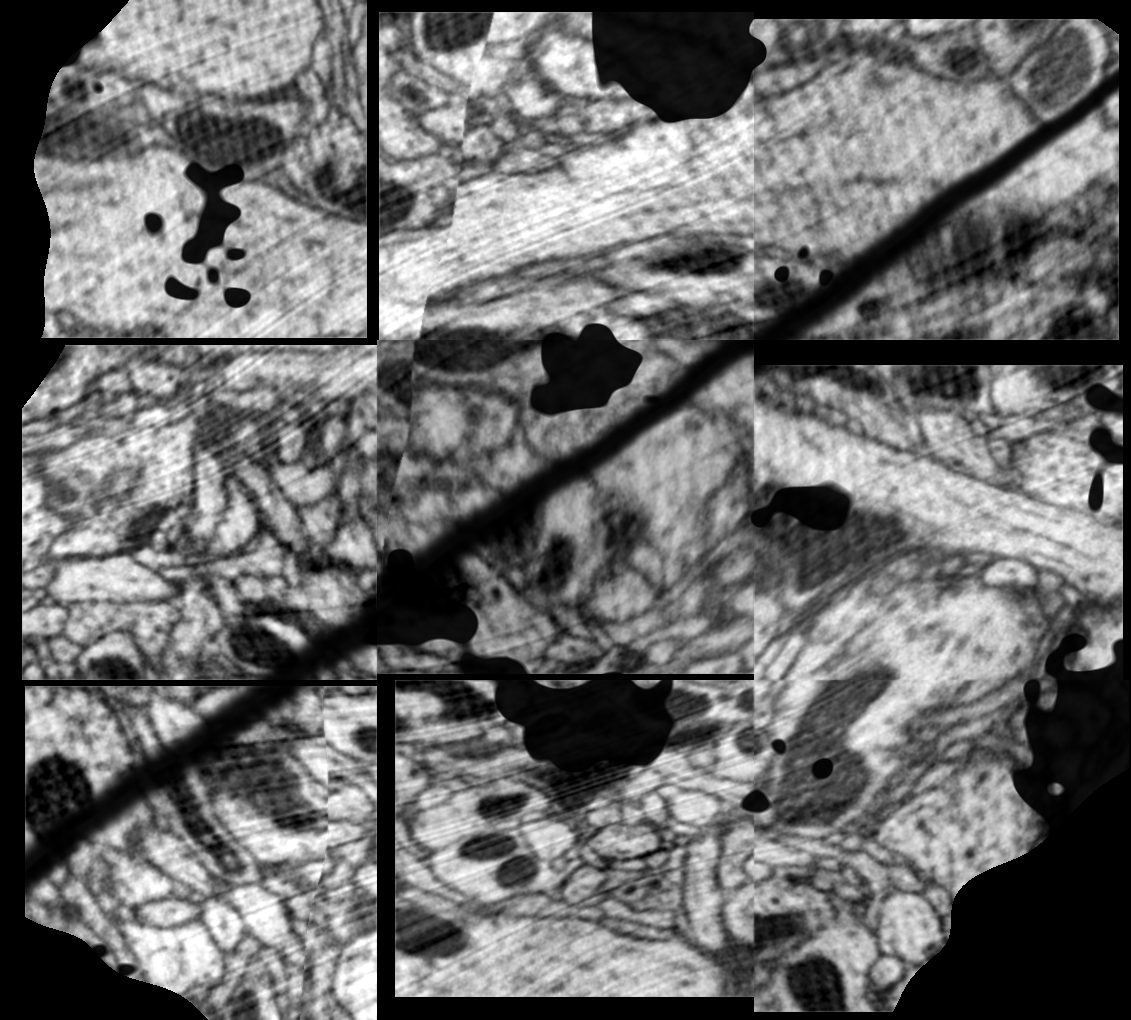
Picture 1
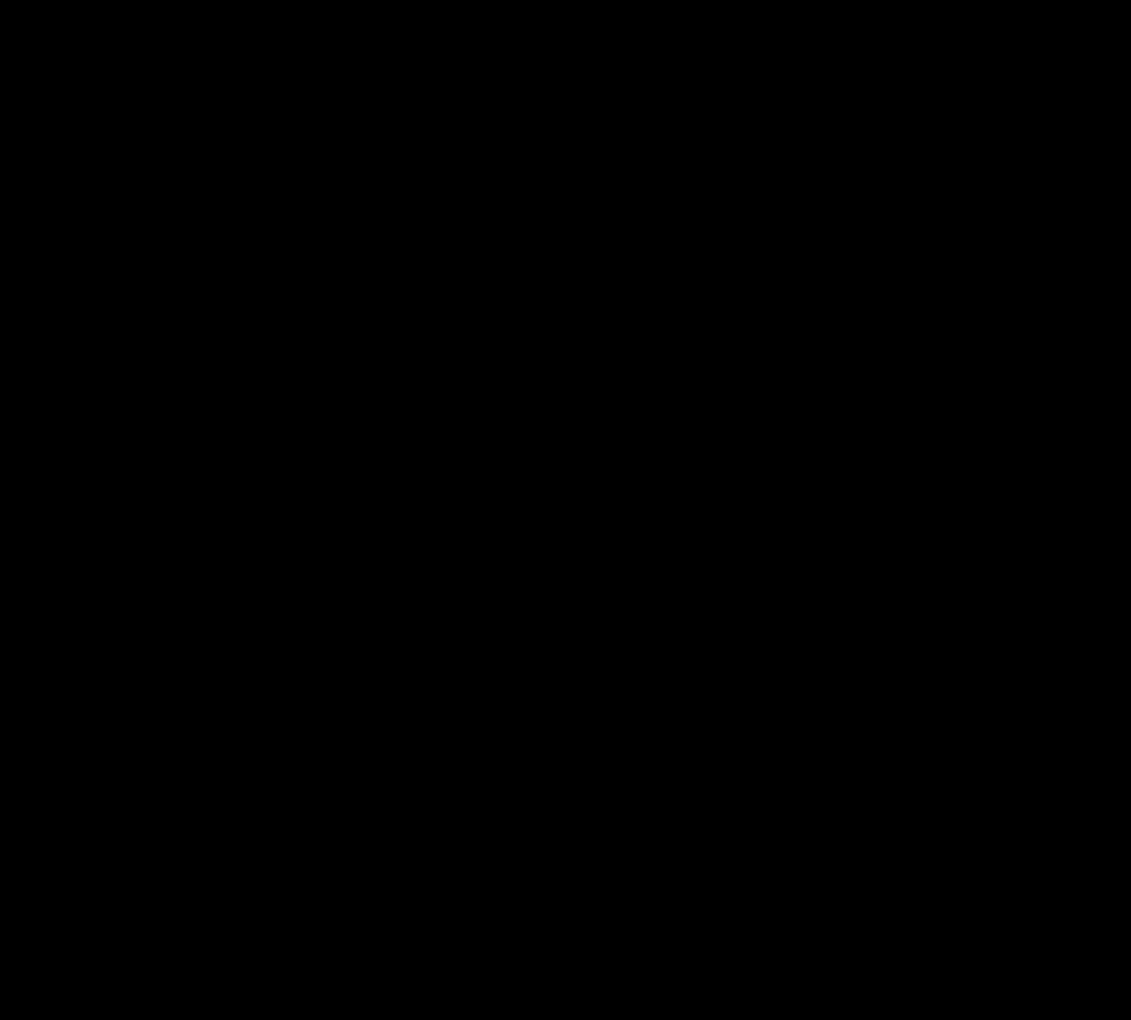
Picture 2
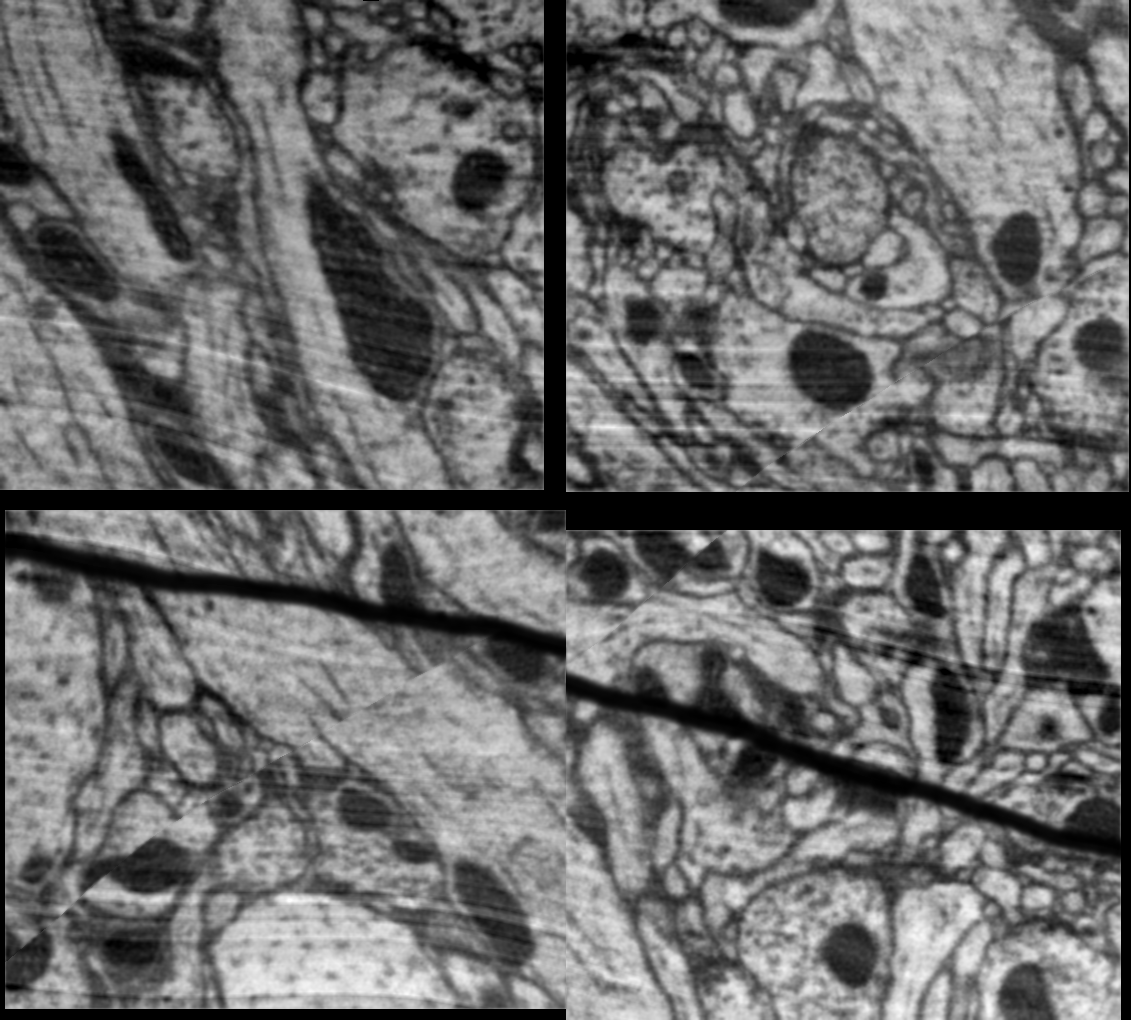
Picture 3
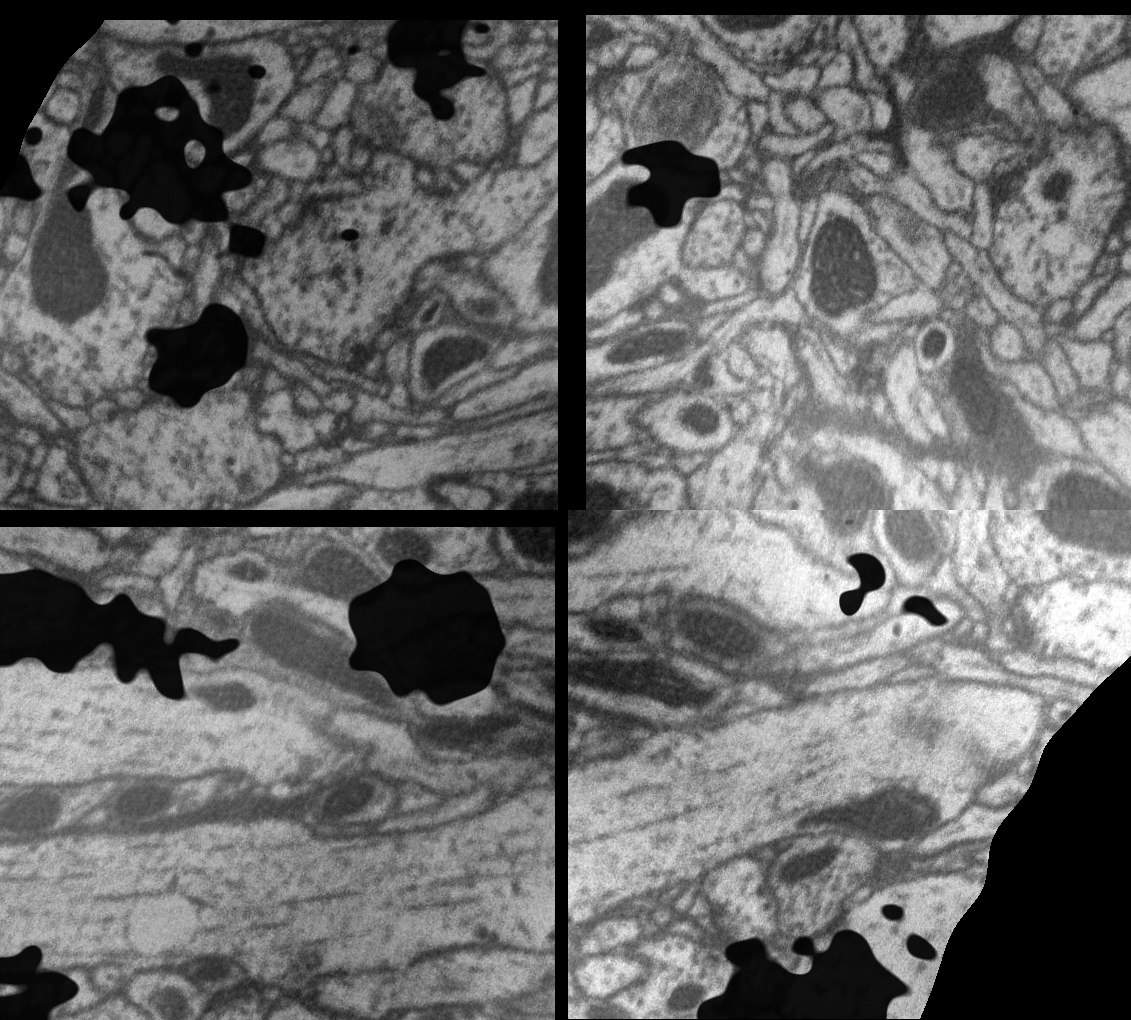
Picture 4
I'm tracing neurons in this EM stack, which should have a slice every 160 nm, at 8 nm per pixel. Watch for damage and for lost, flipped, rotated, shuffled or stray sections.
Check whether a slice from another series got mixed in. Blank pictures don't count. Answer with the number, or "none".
none

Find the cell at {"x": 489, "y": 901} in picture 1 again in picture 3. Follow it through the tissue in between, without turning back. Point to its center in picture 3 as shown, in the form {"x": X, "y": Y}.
{"x": 922, "y": 277}

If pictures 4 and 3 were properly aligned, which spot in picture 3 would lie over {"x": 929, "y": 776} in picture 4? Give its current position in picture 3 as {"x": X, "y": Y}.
{"x": 537, "y": 908}

